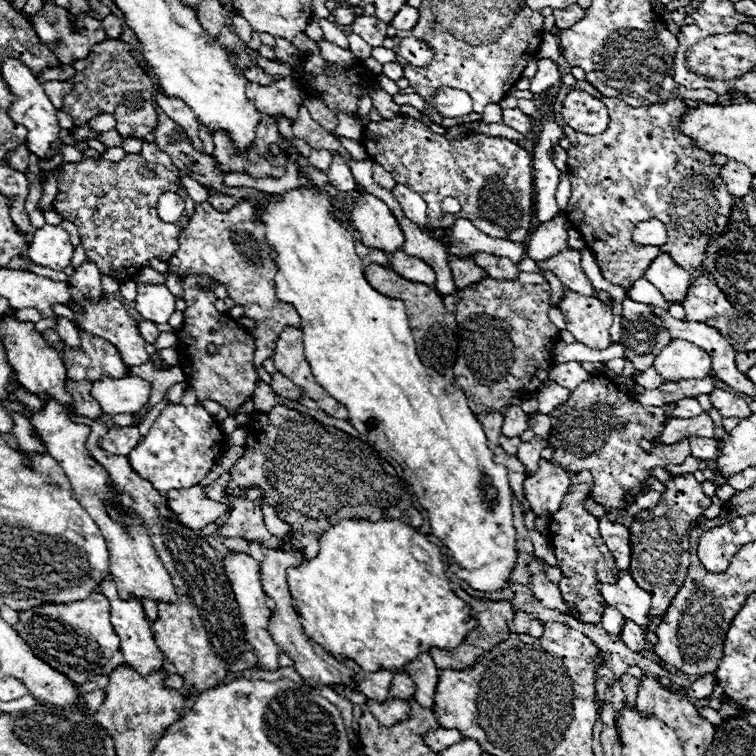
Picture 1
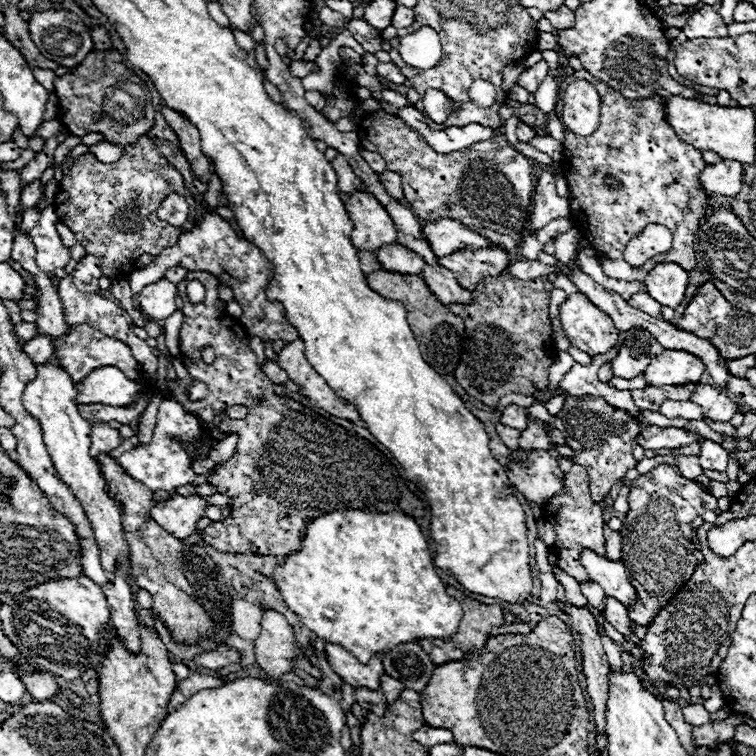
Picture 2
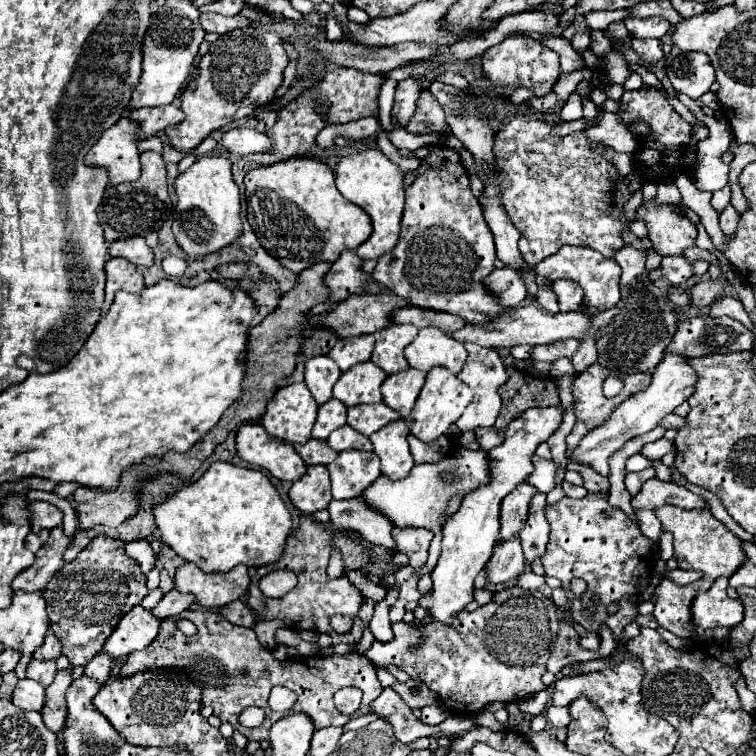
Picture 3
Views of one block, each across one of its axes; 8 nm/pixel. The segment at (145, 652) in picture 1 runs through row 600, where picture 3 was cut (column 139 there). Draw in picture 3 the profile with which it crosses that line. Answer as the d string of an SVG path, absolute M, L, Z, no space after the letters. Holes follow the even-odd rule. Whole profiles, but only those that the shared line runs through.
M168 104L164 108L138 108L136 112L128 114L140 126L140 140L162 132L170 124L178 124L184 120L184 112L176 104Z

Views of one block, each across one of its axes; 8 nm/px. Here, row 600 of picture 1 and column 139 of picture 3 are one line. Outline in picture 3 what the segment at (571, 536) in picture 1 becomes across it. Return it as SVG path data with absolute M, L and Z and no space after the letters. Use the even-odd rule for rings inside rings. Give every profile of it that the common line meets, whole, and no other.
M98 536L96 540L92 540L92 544L88 544L88 548L84 548L78 554L76 560L64 564L54 574L54 578L50 580L50 584L42 594L48 608L50 630L62 642L62 654L70 660L72 666L86 666L102 650L104 640L112 634L112 628L116 628L122 616L142 602L142 598L148 594L148 588L146 588L146 576L140 572L140 564L136 564L136 560L126 556L124 544L108 536L106 538Z

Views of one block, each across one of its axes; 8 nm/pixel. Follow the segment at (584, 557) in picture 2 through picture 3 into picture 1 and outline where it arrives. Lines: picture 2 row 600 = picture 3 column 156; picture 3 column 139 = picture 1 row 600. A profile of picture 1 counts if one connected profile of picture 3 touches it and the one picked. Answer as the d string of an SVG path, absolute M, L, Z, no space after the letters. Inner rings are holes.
M620 572L616 584L600 584L600 594L614 606L626 620L632 620L640 628L650 626L650 594L642 590L630 574Z

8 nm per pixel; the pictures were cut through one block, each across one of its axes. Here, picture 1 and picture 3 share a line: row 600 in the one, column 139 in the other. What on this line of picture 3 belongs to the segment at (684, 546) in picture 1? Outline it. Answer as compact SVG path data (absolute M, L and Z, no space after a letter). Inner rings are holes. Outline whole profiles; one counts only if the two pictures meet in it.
M184 610L180 614L180 620L182 618L194 622L198 626L198 632L194 636L186 636L178 630L178 626L176 626L178 616L166 618L160 624L160 634L156 636L156 640L148 648L144 648L140 652L132 652L126 658L126 664L122 666L120 676L132 676L136 672L154 670L154 668L182 668L202 688L202 692L204 692L202 704L212 706L214 716L218 716L222 722L230 722L234 726L234 730L242 732L248 740L256 740L256 742L266 740L270 726L282 718L280 712L274 712L268 708L268 694L270 694L270 688L276 684L286 686L298 694L296 704L286 714L304 712L312 720L314 728L344 726L350 718L368 714L370 702L374 698L378 698L382 692L382 686L376 678L376 666L366 656L332 654L326 658L320 656L320 660L306 658L306 666L302 662L292 662L292 660L278 662L278 660L274 660L274 656L268 650L264 650L260 646L254 630L226 622L218 612ZM344 686L356 686L364 692L362 706L358 708L358 712L354 716L344 716L334 708L332 696L336 690L340 690ZM246 706L260 706L266 712L266 718L260 728L244 728L238 722L238 716L242 714L242 710Z

